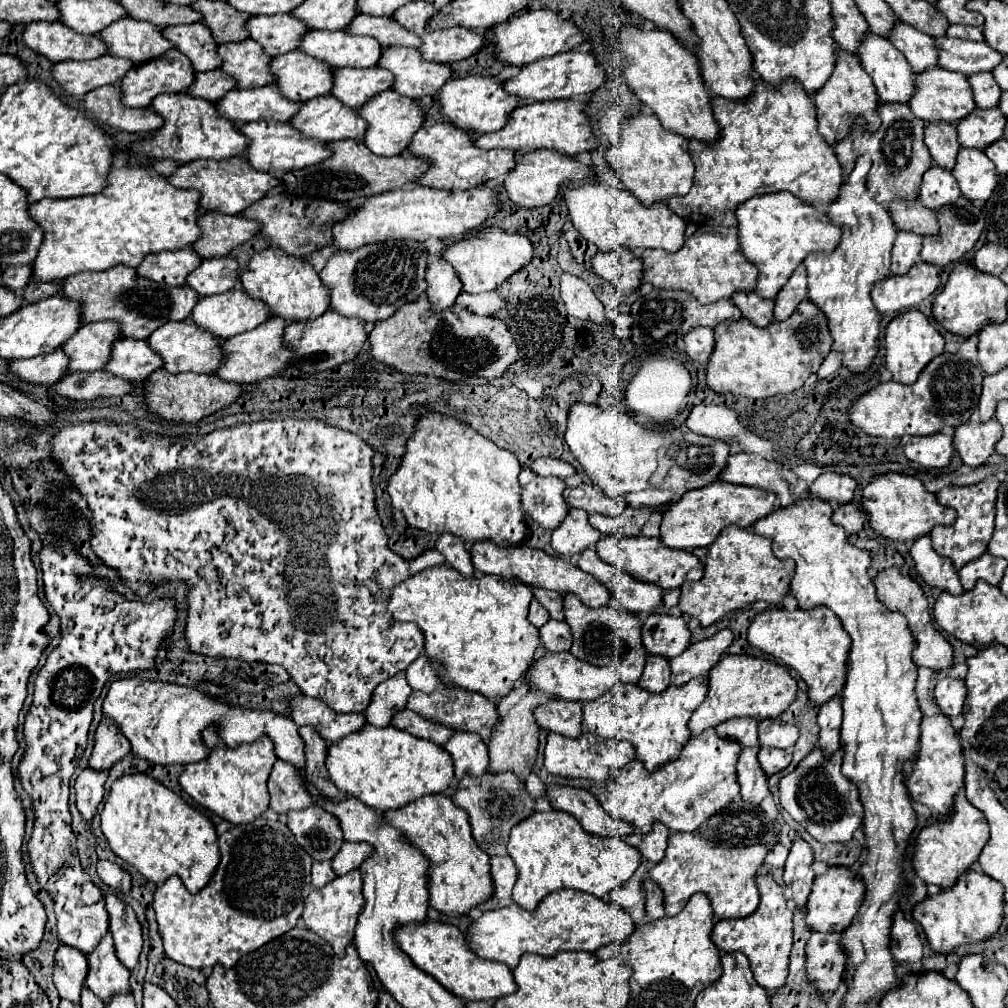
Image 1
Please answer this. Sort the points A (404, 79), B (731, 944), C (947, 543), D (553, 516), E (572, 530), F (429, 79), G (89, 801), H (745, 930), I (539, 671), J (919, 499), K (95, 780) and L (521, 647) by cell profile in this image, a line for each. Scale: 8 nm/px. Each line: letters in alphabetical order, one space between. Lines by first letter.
A F
B H
C
D
E
G K
I
J
L

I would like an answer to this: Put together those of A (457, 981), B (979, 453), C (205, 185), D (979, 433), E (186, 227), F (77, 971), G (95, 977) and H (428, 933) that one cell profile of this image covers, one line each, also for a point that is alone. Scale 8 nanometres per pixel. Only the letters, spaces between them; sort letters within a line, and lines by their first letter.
A H
B D
C
E
F
G

